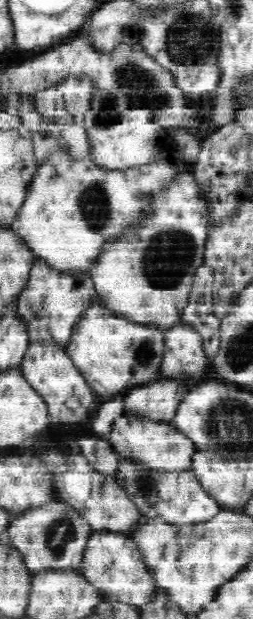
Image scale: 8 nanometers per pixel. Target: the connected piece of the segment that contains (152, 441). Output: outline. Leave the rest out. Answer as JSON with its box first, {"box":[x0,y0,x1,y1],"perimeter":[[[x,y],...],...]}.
{"box":[108,409,196,471],"perimeter":[[[124,409],[112,423],[108,440],[115,451],[123,451],[124,455],[139,456],[158,471],[190,470],[190,459],[196,449],[195,443],[179,427],[173,419],[155,419],[155,416],[143,415],[142,411]]]}

